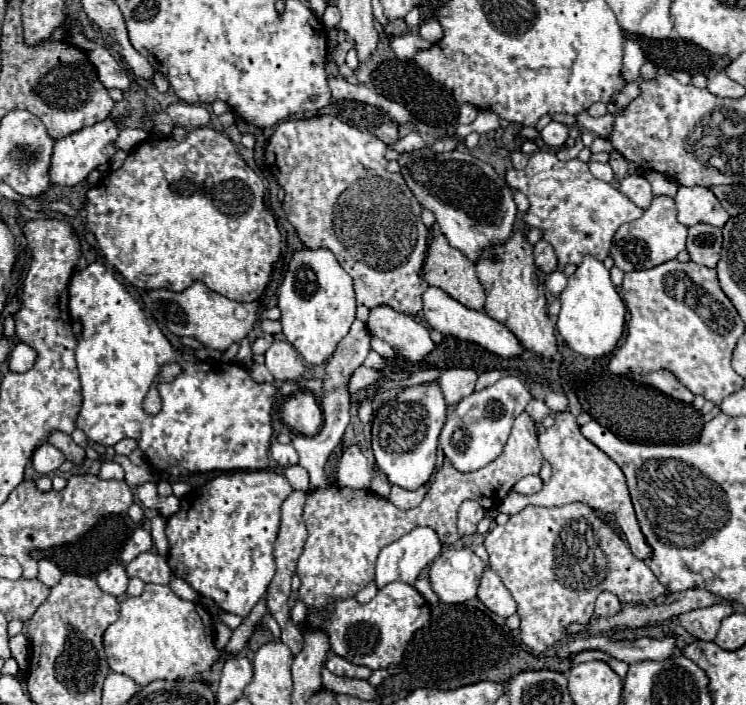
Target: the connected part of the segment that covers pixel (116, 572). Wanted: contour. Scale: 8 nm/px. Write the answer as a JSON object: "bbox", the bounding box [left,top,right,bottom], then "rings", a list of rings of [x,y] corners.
{"bbox":[97,565,129,597],"rings":[[[111,565],[97,575],[97,585],[101,587],[101,591],[115,595],[115,597],[119,597],[127,591],[127,583],[129,583],[129,577],[127,577],[123,565]]]}

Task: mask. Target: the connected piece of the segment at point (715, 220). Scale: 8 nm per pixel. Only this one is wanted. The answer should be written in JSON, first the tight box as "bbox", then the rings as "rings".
{"bbox":[677,187,729,227],"rings":[[[679,187],[677,197],[679,223],[691,227],[697,223],[707,223],[713,227],[723,227],[729,219],[729,213],[721,207],[717,197],[705,187]]]}

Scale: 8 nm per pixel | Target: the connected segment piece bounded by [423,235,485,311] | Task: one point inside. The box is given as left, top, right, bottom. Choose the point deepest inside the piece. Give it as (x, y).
(445, 267)

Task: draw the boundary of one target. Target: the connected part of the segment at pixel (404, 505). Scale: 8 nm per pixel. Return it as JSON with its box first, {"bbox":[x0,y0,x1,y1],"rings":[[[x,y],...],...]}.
{"bbox":[389,485,427,509],"rings":[[[393,485],[393,487],[391,487],[389,501],[391,501],[395,507],[399,507],[399,509],[413,509],[413,507],[417,507],[417,505],[423,501],[425,493],[427,493],[427,487],[419,487],[417,491],[405,491],[405,489]]]}

